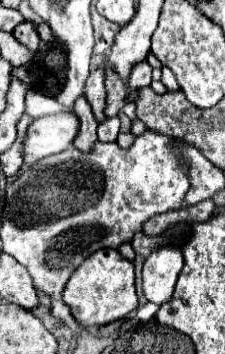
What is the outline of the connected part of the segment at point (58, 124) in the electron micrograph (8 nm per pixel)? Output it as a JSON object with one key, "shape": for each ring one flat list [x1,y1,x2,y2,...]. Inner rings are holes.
{"shape":[[72,112,37,118,26,132,24,156,40,160,66,150,78,132,78,118]]}

